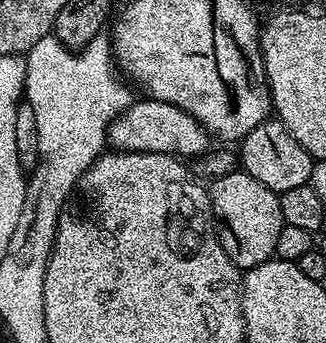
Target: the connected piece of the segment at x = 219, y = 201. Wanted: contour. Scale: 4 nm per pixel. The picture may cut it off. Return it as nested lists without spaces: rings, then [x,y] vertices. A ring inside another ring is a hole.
[[[240,168],[222,178],[212,179],[208,192],[209,202],[213,206],[217,238],[223,244],[229,259],[242,271],[270,261],[275,255],[275,240],[279,240],[279,232],[285,225],[278,194],[259,184],[255,176],[246,174]]]

